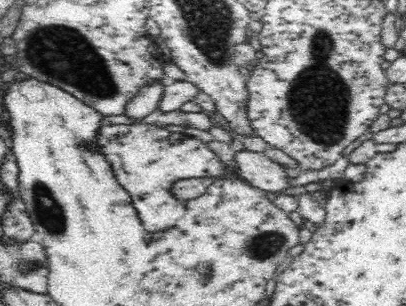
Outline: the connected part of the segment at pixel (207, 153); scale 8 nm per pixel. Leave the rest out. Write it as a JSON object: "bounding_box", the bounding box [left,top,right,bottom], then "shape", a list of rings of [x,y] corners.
{"bounding_box":[92,124,230,230],"shape":[[[149,124],[103,125],[92,150],[105,155],[117,182],[129,193],[144,230],[169,230],[185,214],[185,204],[171,196],[173,182],[183,178],[225,178],[230,176],[220,157],[207,144],[185,134],[169,132]]]}

